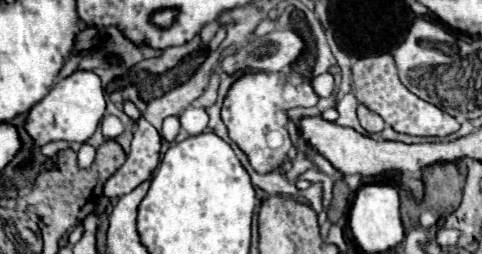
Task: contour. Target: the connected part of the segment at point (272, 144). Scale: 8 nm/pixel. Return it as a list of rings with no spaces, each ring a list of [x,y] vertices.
[[[282,72],[246,74],[232,84],[222,106],[222,120],[228,126],[230,138],[248,156],[250,166],[260,174],[268,174],[276,172],[286,162],[288,150],[292,148],[286,130],[290,122],[288,110],[296,106],[314,106],[316,102],[318,96],[312,84],[294,72],[288,72],[288,76]]]

